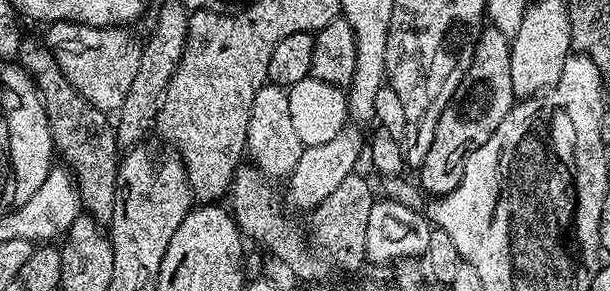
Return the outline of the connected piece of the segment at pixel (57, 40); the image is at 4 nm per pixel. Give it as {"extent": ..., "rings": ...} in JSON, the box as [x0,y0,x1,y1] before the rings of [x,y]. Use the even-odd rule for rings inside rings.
{"extent":[44,23,142,113],"rings":[[[51,23],[45,28],[44,42],[46,48],[56,57],[56,65],[64,69],[64,77],[76,85],[76,89],[89,103],[96,105],[96,109],[107,113],[117,112],[120,105],[124,105],[124,96],[136,77],[136,69],[140,69],[142,43],[140,39],[125,26],[120,27],[93,27],[87,23]]]}

